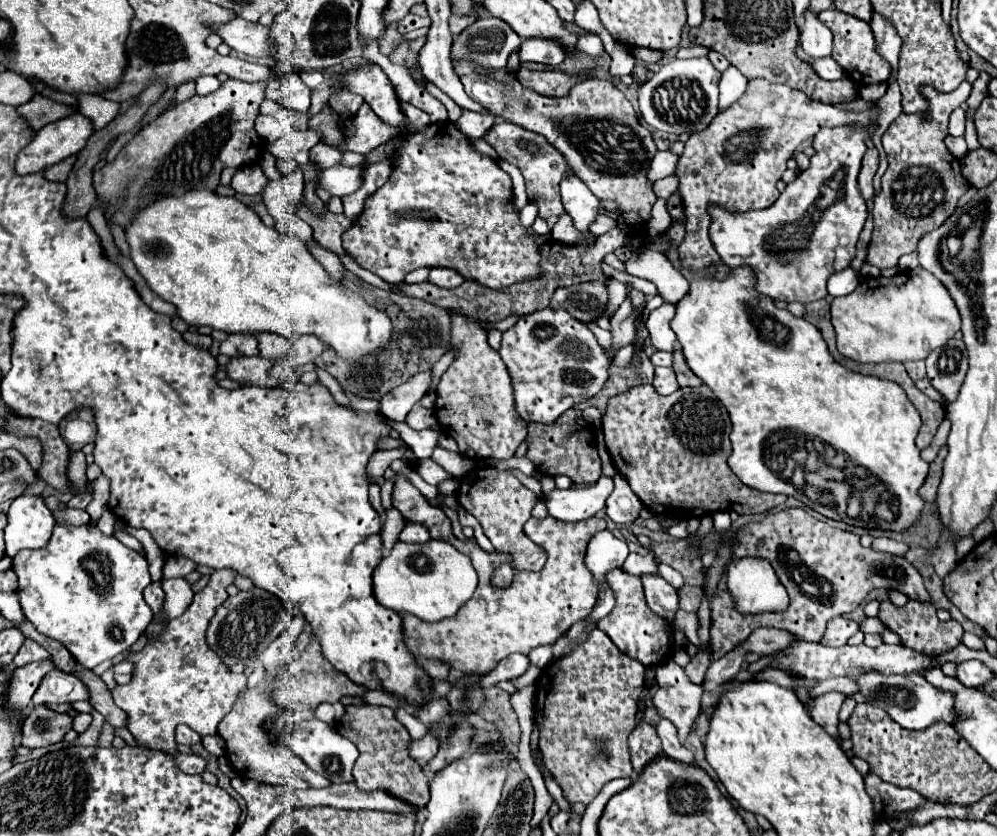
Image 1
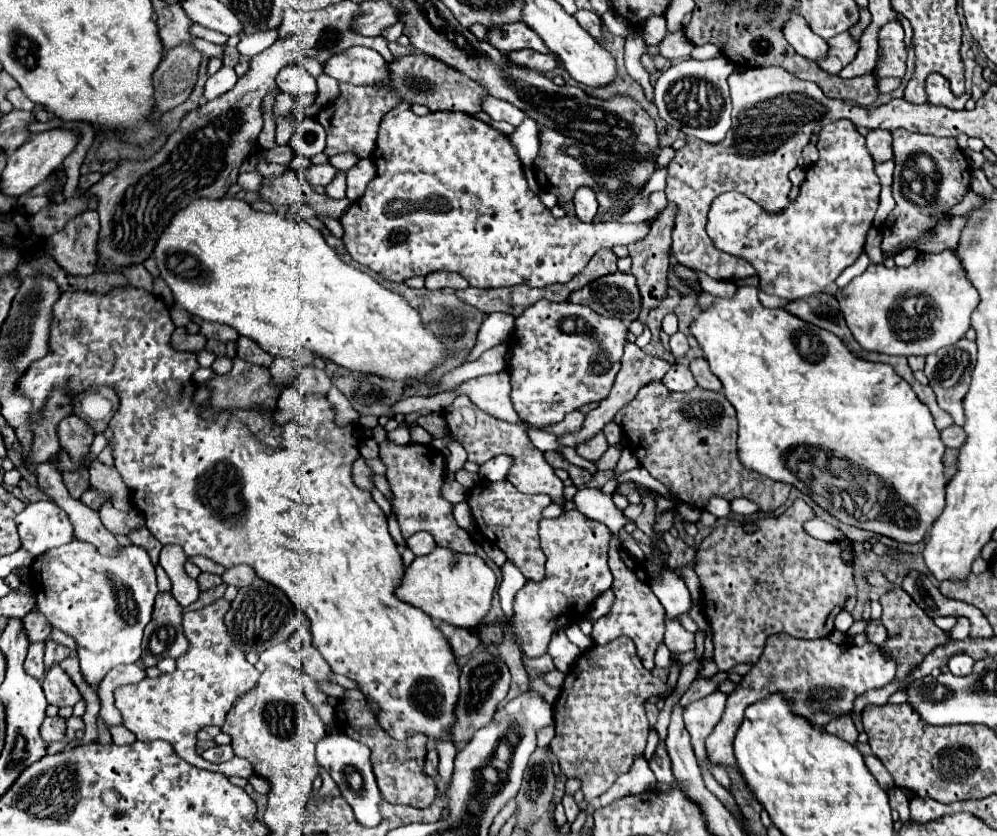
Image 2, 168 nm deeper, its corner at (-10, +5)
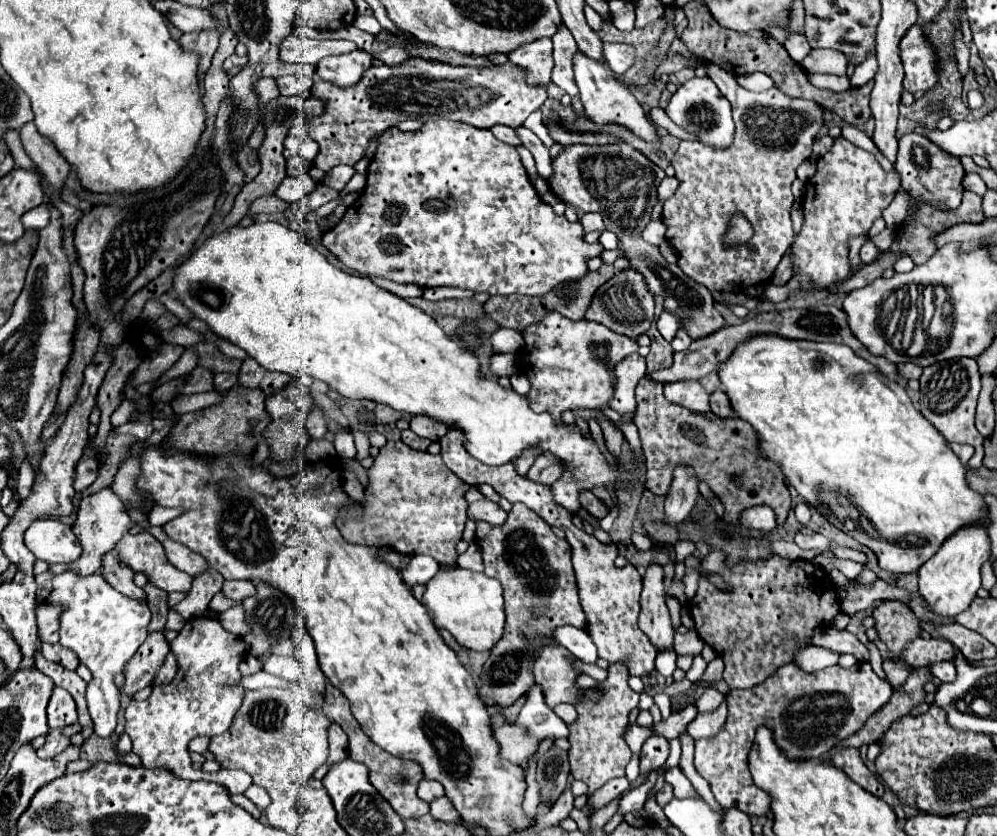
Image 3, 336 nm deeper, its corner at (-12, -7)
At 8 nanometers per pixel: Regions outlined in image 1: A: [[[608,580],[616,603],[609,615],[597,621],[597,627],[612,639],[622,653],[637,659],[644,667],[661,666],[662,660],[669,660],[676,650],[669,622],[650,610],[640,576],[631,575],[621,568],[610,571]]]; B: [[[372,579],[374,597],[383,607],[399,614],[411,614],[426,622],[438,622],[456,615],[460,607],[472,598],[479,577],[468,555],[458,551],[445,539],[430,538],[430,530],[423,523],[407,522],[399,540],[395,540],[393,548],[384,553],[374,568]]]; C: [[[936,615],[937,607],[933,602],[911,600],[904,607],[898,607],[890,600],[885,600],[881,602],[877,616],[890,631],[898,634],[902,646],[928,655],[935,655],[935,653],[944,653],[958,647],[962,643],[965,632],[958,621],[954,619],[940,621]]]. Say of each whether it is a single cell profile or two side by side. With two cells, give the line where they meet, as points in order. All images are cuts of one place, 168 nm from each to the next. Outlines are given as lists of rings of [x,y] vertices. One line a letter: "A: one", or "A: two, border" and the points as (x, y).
A: one
B: two, border (430, 538), (424, 542), (399, 540)
C: one

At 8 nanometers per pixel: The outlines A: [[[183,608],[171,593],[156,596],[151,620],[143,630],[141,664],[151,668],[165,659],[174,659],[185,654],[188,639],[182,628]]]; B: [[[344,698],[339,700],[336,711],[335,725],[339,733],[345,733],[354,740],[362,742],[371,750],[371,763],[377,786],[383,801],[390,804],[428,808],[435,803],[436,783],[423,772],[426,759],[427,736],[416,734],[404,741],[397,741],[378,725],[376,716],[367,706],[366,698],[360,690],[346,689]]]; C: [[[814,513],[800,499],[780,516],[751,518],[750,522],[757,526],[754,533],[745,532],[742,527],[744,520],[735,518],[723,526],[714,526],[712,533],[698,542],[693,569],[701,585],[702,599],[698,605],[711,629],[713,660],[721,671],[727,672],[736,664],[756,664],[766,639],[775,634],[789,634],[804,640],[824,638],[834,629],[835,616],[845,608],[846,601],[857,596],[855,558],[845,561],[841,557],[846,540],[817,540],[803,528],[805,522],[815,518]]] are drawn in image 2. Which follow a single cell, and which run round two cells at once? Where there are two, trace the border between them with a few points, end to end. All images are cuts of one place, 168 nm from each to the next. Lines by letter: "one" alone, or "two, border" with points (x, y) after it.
A: one
B: one
C: one

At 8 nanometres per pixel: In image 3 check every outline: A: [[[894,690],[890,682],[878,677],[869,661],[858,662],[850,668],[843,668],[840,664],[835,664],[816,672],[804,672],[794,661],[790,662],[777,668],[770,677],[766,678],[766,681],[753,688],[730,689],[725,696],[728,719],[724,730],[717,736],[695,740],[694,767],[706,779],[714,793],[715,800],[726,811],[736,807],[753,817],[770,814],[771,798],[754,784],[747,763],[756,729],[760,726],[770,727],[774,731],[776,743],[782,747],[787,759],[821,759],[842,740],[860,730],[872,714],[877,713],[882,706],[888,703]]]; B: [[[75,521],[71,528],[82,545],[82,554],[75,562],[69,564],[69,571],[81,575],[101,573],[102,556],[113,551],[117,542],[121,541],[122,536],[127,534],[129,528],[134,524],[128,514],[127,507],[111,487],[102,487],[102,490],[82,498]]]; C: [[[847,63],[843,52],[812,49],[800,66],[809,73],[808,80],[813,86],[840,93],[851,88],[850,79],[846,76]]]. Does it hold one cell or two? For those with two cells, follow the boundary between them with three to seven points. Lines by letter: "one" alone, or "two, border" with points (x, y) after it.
A: one
B: one
C: two, border (809, 74), (818, 72), (846, 77)

